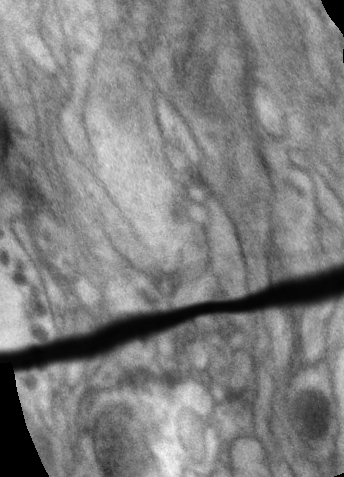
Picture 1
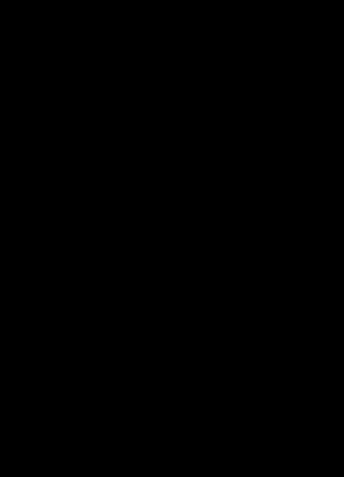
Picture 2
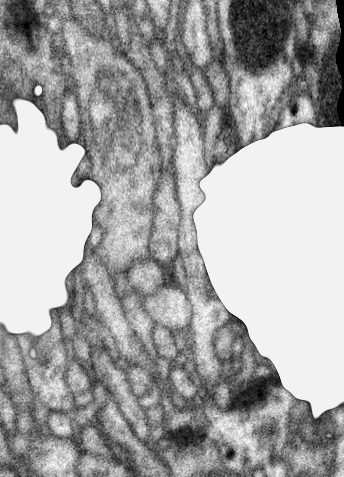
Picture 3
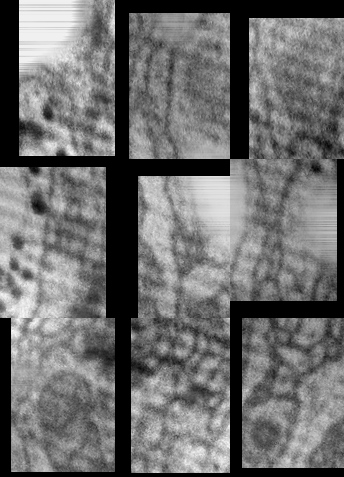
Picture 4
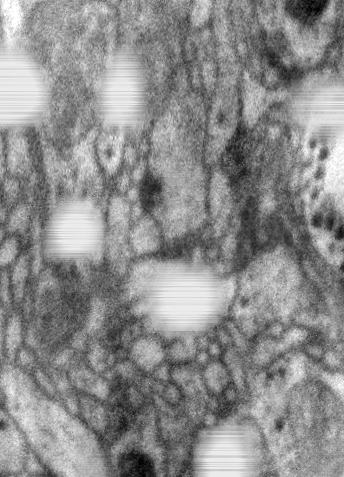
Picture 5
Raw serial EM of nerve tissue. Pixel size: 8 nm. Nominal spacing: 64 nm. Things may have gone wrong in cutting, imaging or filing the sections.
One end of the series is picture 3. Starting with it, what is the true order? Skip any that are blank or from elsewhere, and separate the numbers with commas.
3, 4, 1, 5

